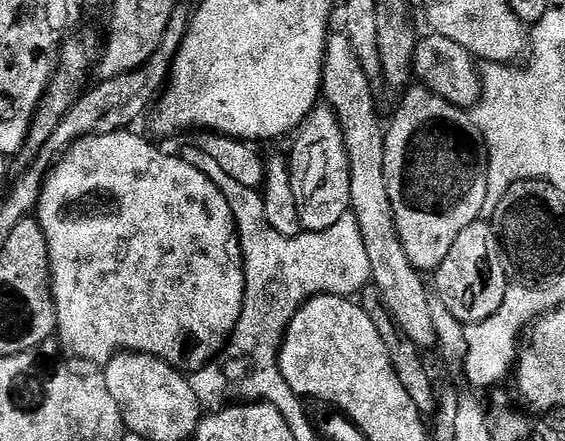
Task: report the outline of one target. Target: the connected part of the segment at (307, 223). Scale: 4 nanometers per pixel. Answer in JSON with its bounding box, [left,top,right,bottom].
[290,104,350,233]

